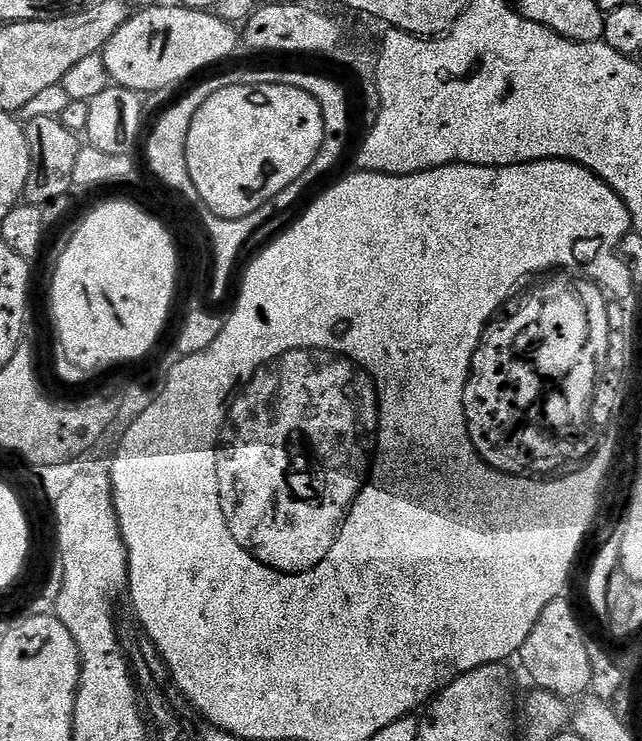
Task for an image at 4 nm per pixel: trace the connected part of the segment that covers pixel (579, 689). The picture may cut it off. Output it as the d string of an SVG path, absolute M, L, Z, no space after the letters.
M561 598L550 602L550 606L542 610L534 630L530 630L530 638L526 638L526 642L520 648L518 660L524 663L529 678L536 683L533 685L539 691L552 692L565 698L580 698L592 687L590 658L586 655L588 643L571 602L567 598Z

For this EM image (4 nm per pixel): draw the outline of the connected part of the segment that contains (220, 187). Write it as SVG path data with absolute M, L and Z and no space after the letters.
M282 85L226 86L222 90L218 90L218 94L210 94L210 98L206 98L206 102L202 102L202 110L198 110L198 114L194 114L194 122L190 122L190 134L186 138L186 167L194 182L194 190L198 190L202 202L212 213L218 218L227 220L246 218L246 214L254 214L254 210L258 210L258 206L270 202L270 198L281 194L282 190L286 190L286 186L298 182L298 178L302 178L302 174L306 174L306 170L310 170L310 162L314 162L314 158L318 158L318 150L322 150L323 141L322 110L318 106L318 102L314 102L314 98L310 98L310 94L306 94L306 90Z

